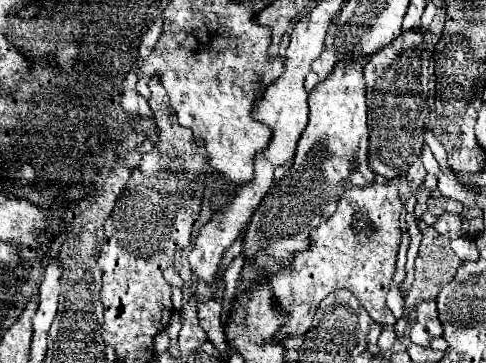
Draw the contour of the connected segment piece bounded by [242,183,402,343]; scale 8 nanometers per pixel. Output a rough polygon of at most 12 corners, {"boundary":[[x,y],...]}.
{"boundary":[[396,185],[350,189],[290,271],[266,275],[286,315],[274,341],[306,335],[320,295],[350,291],[394,325]]}

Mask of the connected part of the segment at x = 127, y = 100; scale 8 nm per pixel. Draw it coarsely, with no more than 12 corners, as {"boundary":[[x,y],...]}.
{"boundary":[[136,75],[124,79],[122,109],[150,119],[148,101],[136,91]]}

